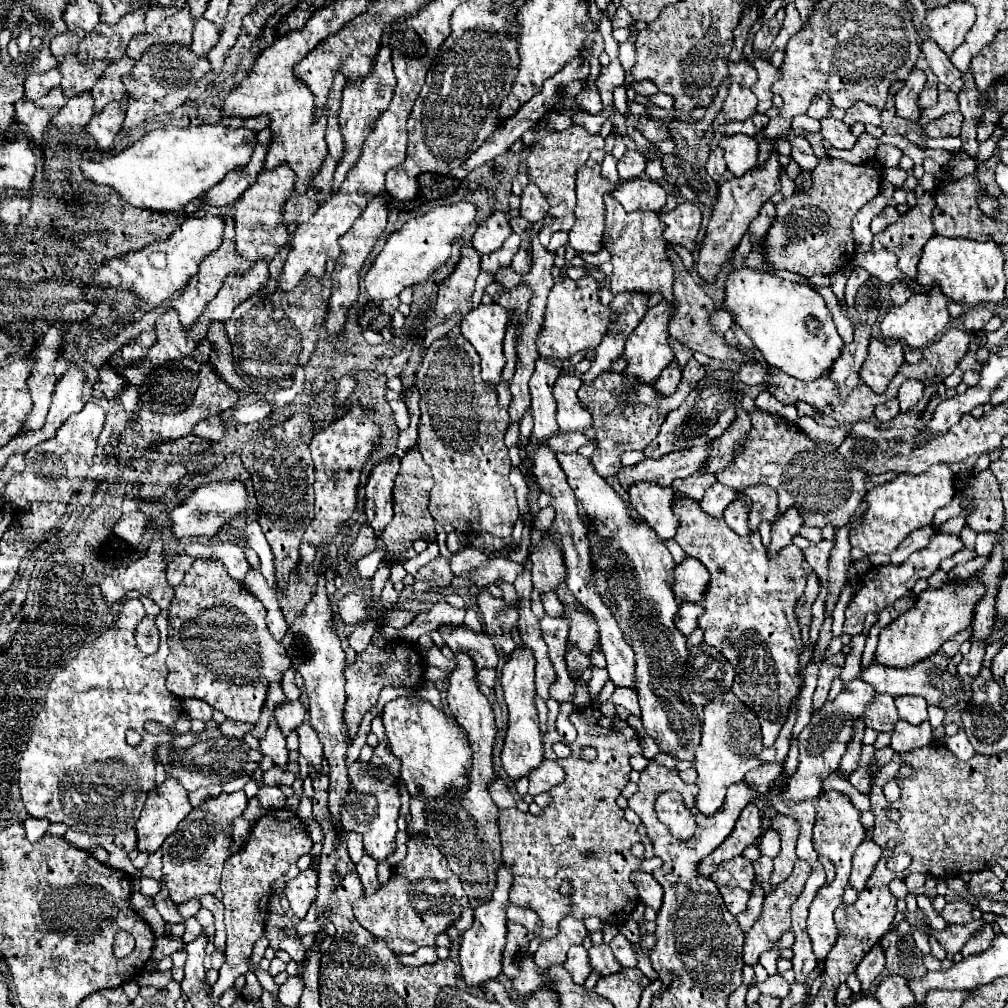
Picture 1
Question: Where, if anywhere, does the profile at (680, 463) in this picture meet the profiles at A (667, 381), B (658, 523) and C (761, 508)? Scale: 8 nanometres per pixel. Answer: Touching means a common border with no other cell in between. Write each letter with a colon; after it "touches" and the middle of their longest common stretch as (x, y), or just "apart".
A: apart
B: touches (649, 482)
C: apart

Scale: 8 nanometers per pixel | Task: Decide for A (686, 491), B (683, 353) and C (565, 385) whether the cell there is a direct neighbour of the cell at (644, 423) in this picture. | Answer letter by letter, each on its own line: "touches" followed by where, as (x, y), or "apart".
A: apart
B: touches (687, 362)
C: touches (584, 406)

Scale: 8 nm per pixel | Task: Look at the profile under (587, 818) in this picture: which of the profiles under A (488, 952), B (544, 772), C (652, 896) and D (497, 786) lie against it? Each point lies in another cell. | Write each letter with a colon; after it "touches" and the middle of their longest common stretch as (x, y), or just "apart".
A: touches (511, 880)
B: touches (561, 767)
C: touches (633, 884)
D: touches (509, 808)

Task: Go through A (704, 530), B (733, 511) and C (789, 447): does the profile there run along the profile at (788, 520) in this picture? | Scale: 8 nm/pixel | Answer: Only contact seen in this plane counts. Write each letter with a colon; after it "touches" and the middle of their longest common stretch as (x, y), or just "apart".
A: touches (778, 553)
B: apart
C: touches (797, 511)

